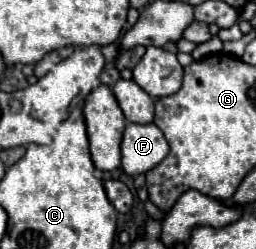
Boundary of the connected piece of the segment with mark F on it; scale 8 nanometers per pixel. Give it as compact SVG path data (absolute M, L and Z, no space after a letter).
M129 123L125 127L123 143L121 143L121 167L127 175L147 173L155 165L159 165L169 153L169 143L163 131L155 123Z

